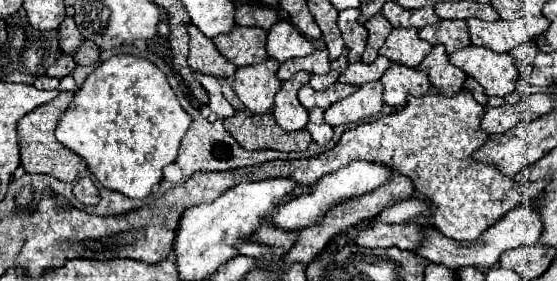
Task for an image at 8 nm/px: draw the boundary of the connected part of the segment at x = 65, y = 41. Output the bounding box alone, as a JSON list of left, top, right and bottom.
[59,18,83,54]

